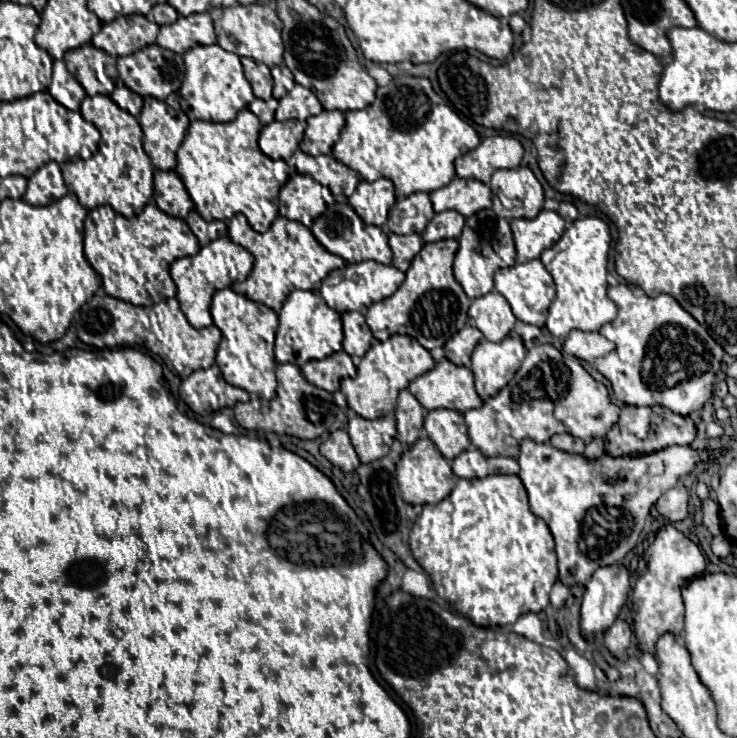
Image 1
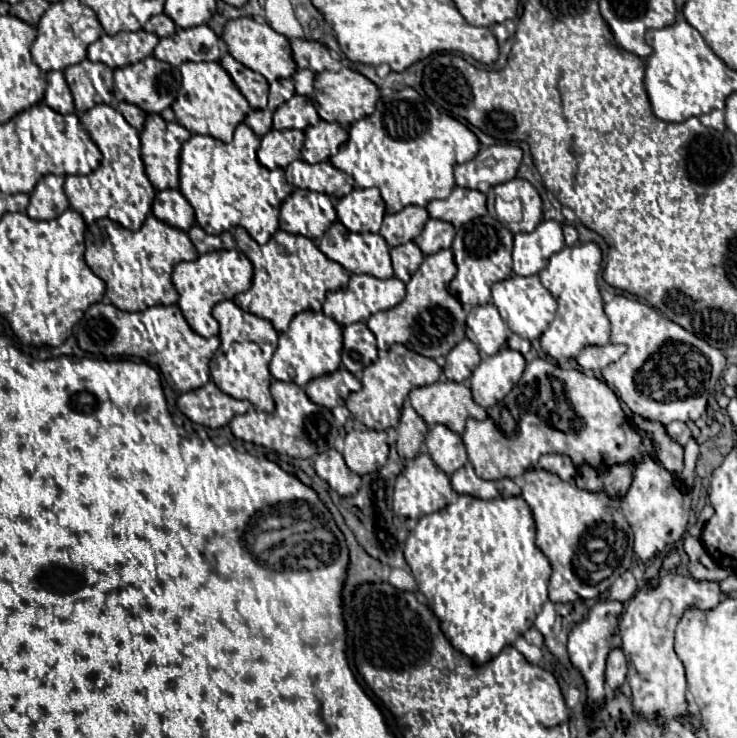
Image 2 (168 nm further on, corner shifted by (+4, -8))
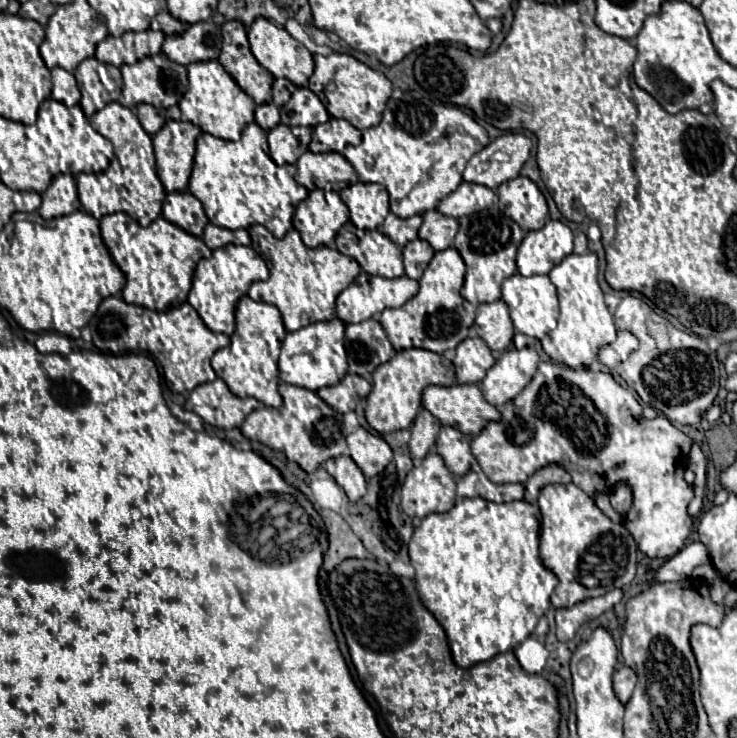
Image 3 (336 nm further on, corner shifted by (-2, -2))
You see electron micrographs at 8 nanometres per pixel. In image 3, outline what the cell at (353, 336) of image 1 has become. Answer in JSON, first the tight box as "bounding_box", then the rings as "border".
{"bounding_box":[346,319,394,379],"border":[[[366,319],[356,325],[346,325],[346,353],[350,373],[372,379],[372,371],[386,363],[394,349],[376,319]]]}

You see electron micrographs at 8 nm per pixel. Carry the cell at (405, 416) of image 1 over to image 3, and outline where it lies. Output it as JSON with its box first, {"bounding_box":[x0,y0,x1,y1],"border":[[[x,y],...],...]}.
{"bounding_box":[408,409,440,461],"border":[[[420,409],[410,427],[410,441],[408,441],[408,449],[414,461],[420,461],[422,457],[426,457],[426,453],[430,453],[438,431],[440,421],[430,411]]]}

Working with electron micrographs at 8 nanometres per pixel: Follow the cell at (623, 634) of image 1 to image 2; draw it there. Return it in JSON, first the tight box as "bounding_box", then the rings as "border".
{"bounding_box":[606,649,628,691],"border":[[[612,649],[608,655],[608,665],[606,665],[606,685],[612,691],[616,691],[624,685],[626,669],[628,669],[628,663],[624,659],[624,653],[620,649]]]}

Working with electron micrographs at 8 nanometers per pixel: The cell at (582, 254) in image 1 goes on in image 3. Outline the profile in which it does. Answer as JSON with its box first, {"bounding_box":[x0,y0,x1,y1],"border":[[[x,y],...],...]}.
{"bounding_box":[542,251,616,367],"border":[[[594,251],[582,255],[566,255],[554,269],[548,273],[550,281],[558,289],[560,299],[560,317],[556,331],[550,331],[542,339],[544,353],[558,363],[566,363],[568,367],[584,367],[596,359],[600,347],[616,341],[614,317],[610,315],[604,293],[598,285],[598,257]]]}

